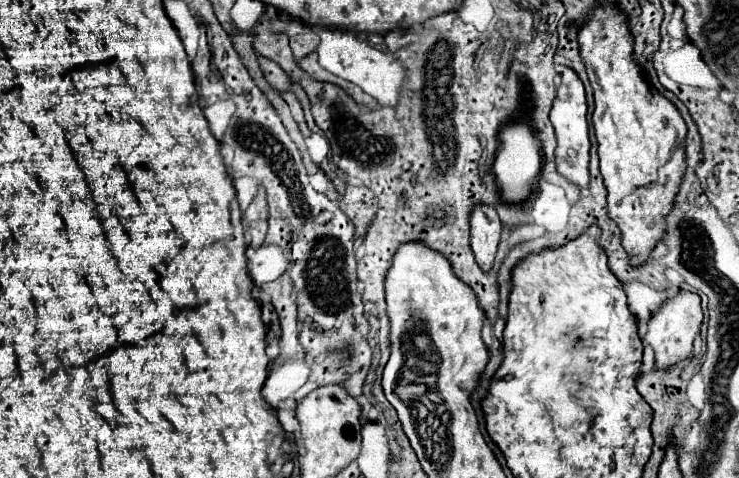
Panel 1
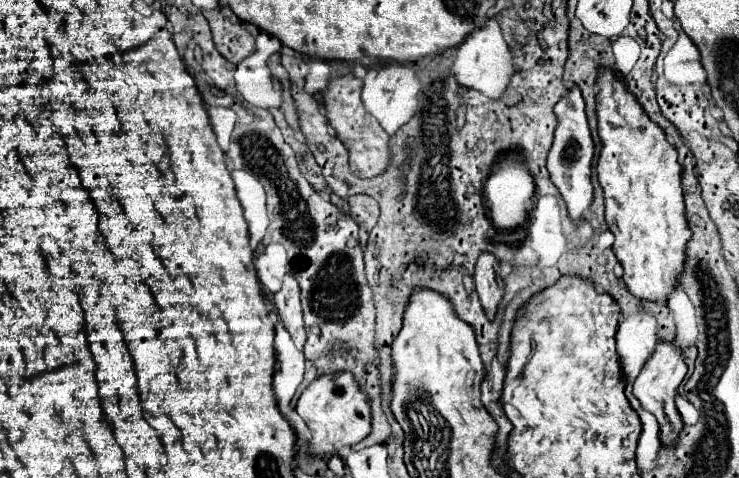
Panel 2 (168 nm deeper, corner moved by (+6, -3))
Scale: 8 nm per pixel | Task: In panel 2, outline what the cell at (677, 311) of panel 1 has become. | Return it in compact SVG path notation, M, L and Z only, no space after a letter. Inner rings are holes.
M659 340L653 354L647 358L641 374L633 382L633 394L643 404L643 408L647 408L651 414L655 414L655 418L659 422L659 432L661 432L663 444L671 444L681 430L681 416L675 408L675 390L681 384L681 380L685 378L685 374L687 374L687 364L685 364L683 350L673 340Z

